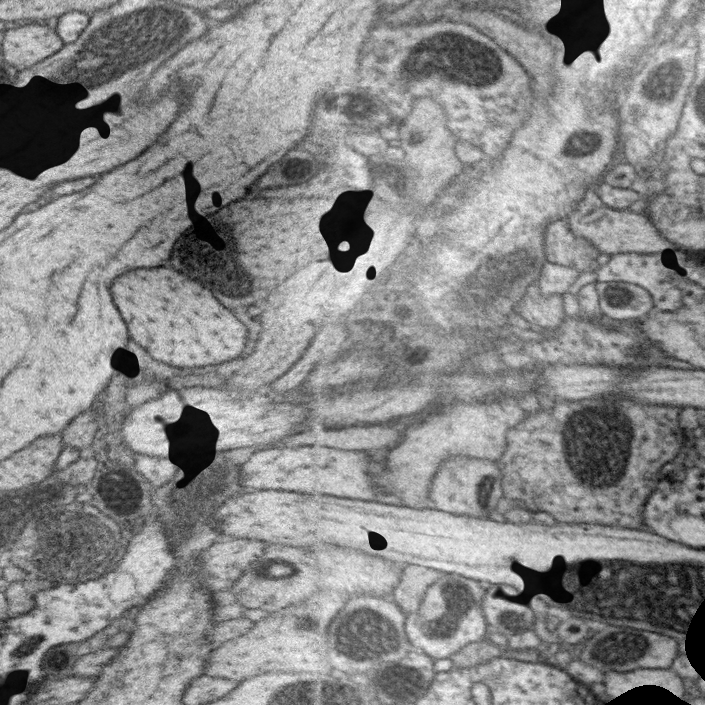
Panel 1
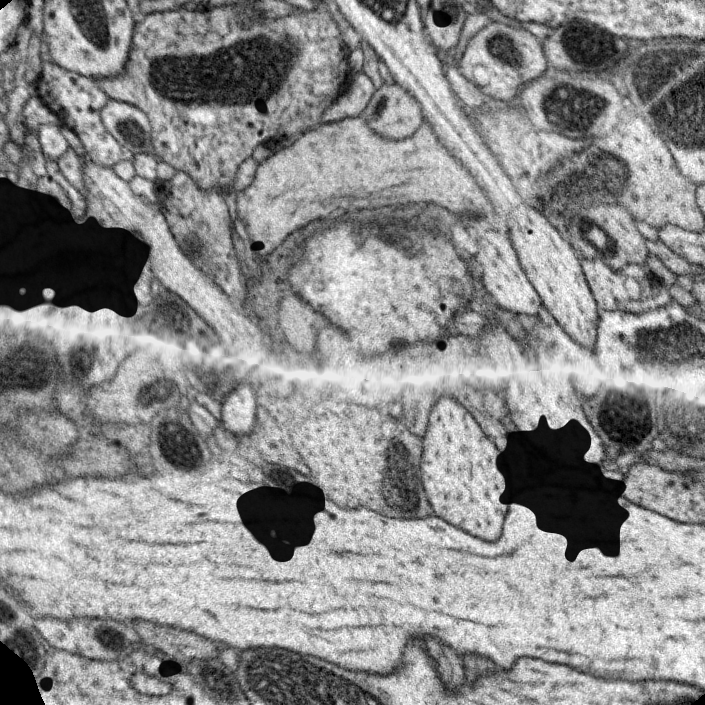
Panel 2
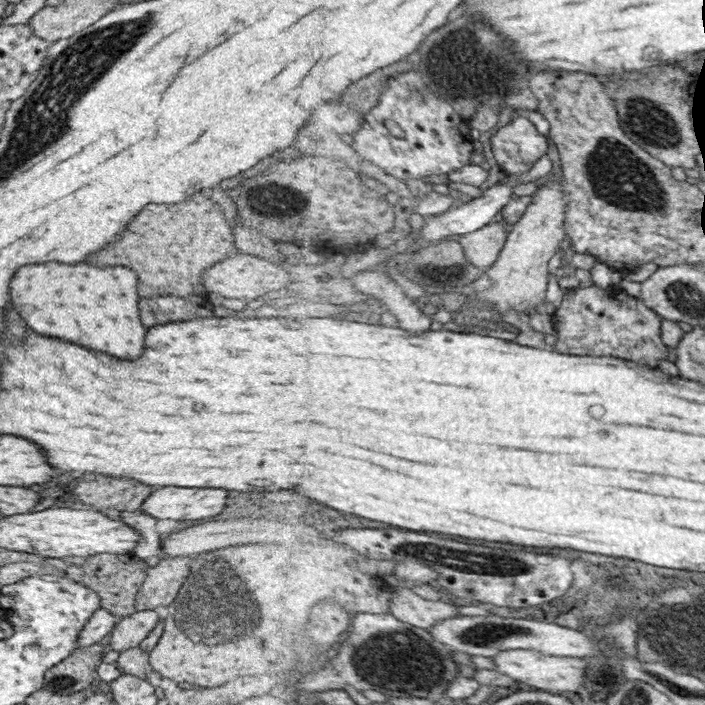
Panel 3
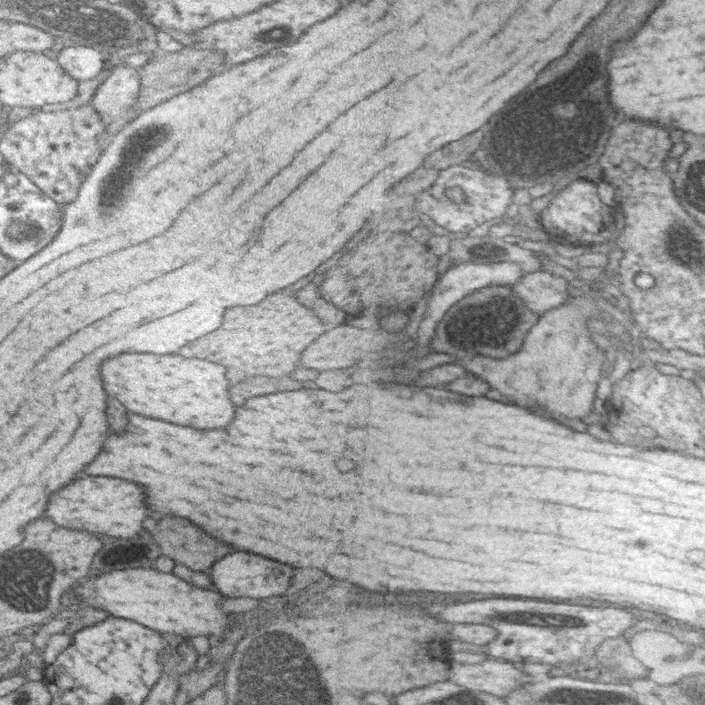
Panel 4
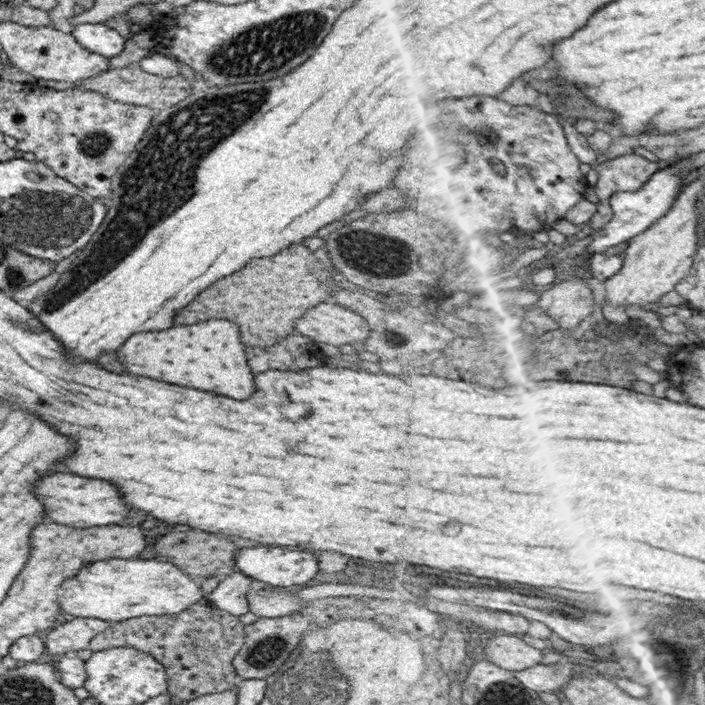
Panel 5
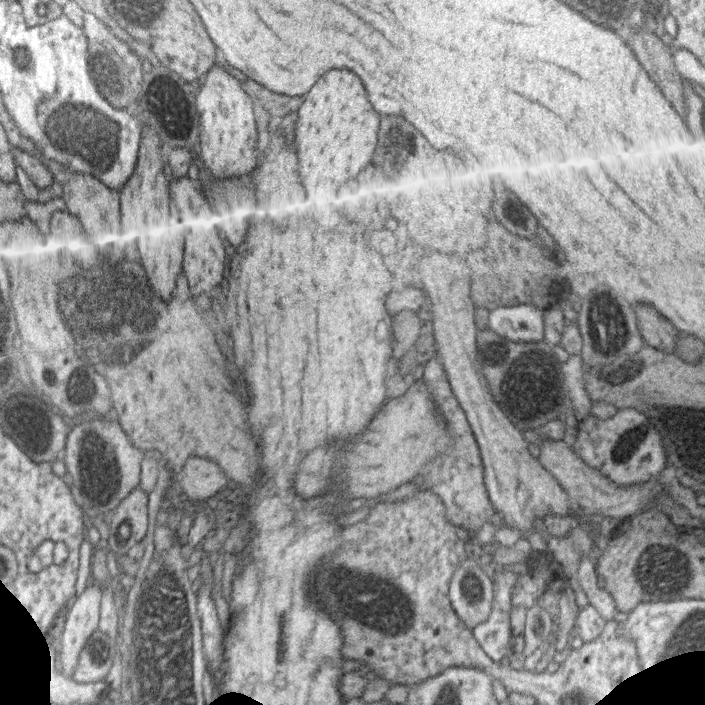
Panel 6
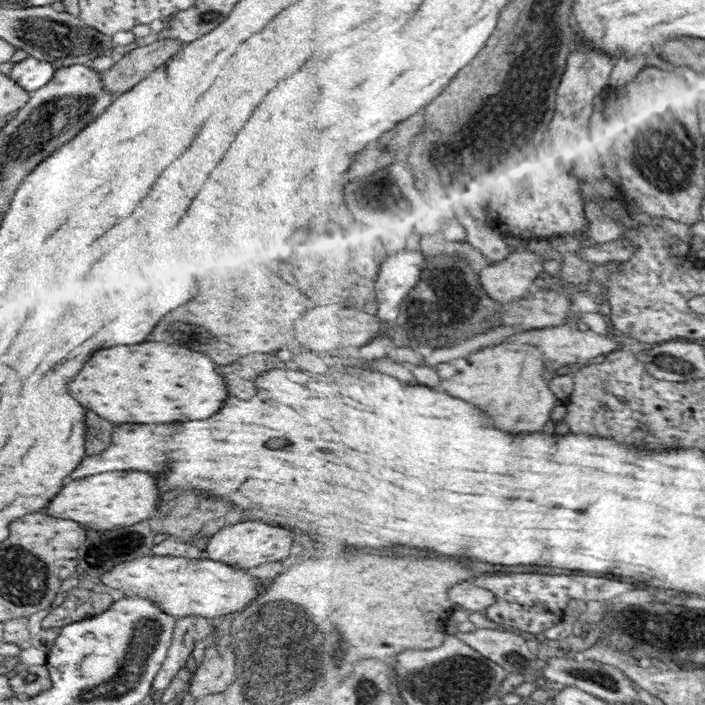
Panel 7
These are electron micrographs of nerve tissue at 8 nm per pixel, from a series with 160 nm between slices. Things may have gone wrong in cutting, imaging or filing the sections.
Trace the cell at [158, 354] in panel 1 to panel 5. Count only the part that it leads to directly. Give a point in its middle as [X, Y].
[212, 356]

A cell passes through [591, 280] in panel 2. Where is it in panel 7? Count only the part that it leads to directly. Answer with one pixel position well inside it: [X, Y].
[187, 631]

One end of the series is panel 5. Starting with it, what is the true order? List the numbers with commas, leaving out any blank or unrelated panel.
5, 3, 4, 7, 6, 2, 1

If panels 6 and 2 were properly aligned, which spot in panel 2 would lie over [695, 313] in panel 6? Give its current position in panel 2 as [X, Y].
[96, 482]

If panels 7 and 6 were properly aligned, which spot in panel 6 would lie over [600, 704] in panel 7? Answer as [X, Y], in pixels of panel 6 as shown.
[96, 623]

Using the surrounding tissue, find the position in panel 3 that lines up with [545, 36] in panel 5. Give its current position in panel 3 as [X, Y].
[434, 3]

